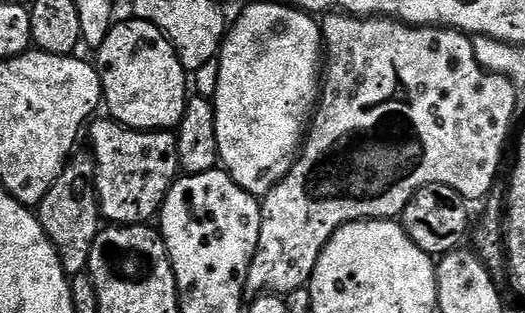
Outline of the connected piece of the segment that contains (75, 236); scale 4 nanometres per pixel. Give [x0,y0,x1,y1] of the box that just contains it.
[37,152,101,276]

